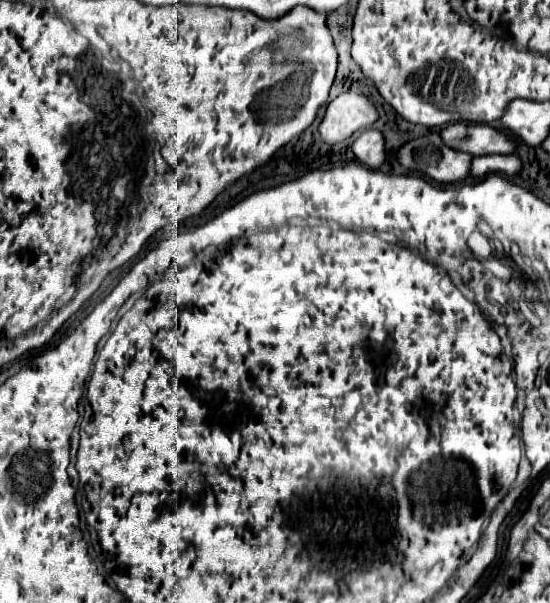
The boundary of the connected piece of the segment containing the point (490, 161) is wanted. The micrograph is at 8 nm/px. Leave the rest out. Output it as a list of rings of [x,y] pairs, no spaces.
[[[484,155],[472,163],[472,177],[486,177],[490,173],[516,175],[522,171],[522,159],[518,155]]]

